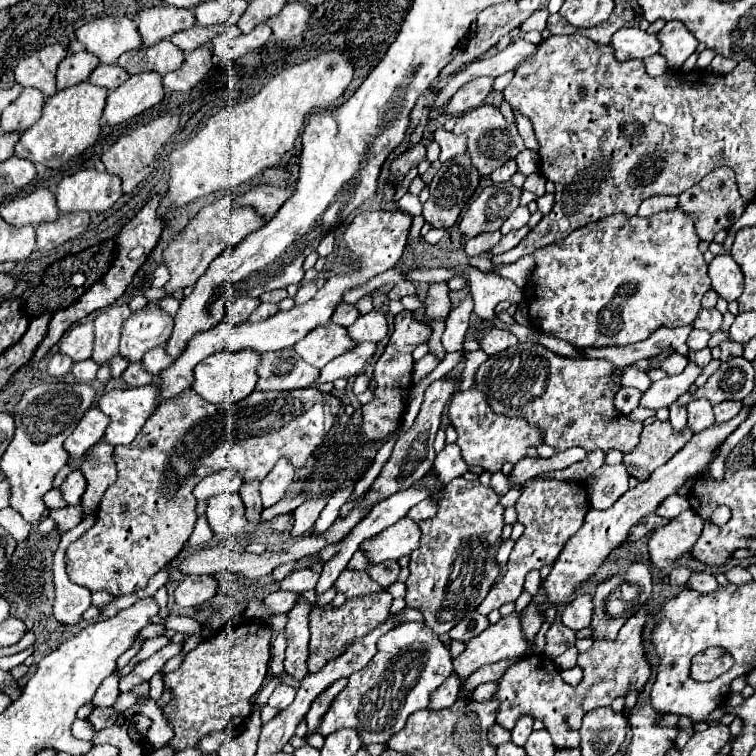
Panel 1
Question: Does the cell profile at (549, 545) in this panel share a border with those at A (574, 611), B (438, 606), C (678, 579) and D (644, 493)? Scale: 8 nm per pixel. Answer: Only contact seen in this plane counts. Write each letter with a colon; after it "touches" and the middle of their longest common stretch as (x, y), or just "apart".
A: apart
B: touches (486, 594)
C: apart
D: touches (570, 536)

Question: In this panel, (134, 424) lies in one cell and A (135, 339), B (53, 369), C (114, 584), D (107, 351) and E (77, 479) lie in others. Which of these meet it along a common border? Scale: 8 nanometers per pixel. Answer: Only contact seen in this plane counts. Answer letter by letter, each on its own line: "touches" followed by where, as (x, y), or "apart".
A: apart
B: apart
C: touches (138, 432)
D: apart
E: apart

